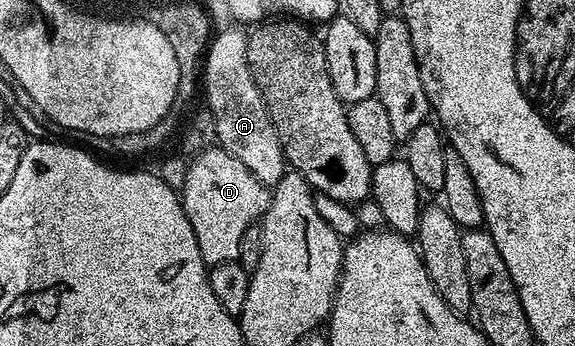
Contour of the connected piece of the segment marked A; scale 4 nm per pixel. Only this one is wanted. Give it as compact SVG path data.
M221 31L212 36L203 60L203 95L205 91L207 109L215 119L216 142L271 189L287 170L285 150L253 80L253 69L247 65L247 35L241 31Z

